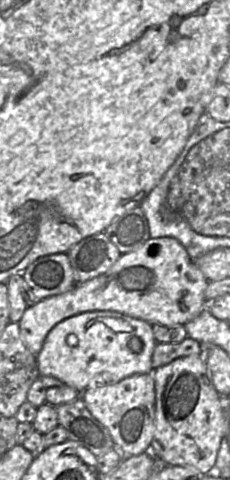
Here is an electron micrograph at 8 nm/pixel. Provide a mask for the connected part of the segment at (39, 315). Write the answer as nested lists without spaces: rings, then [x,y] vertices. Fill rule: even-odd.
[[[172,237],[149,238],[137,250],[122,254],[104,274],[90,279],[59,295],[47,297],[25,309],[19,320],[21,338],[32,354],[37,355],[49,331],[59,322],[87,311],[115,311],[163,326],[185,325],[207,306],[205,290],[209,281]]]

